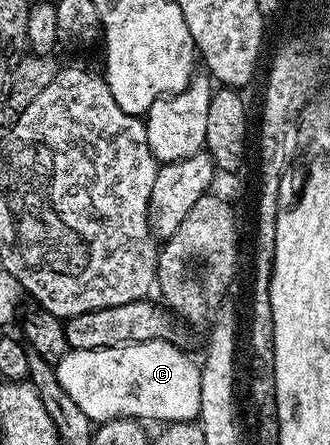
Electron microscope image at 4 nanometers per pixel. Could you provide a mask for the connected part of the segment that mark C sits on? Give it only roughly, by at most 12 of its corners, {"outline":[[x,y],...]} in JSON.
{"outline":[[173,339],[71,348],[54,372],[91,422],[197,421]]}

